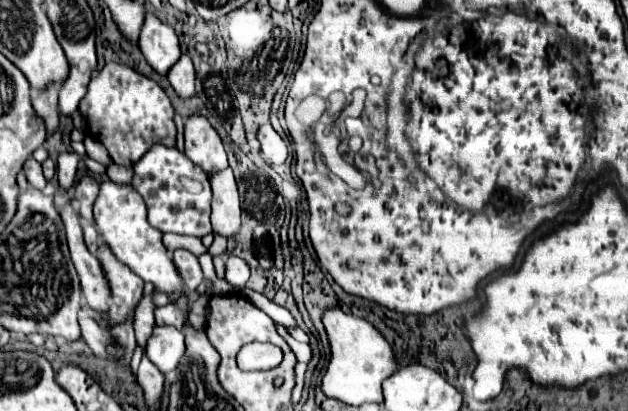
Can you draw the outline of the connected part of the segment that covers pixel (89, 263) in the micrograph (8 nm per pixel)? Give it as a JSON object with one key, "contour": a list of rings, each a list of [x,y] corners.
{"contour":[[[64,205],[60,215],[66,227],[72,263],[80,275],[86,305],[98,315],[104,315],[104,311],[108,311],[108,279],[104,279],[104,269],[100,267],[100,261],[86,249],[78,213],[72,209],[72,205]]]}

